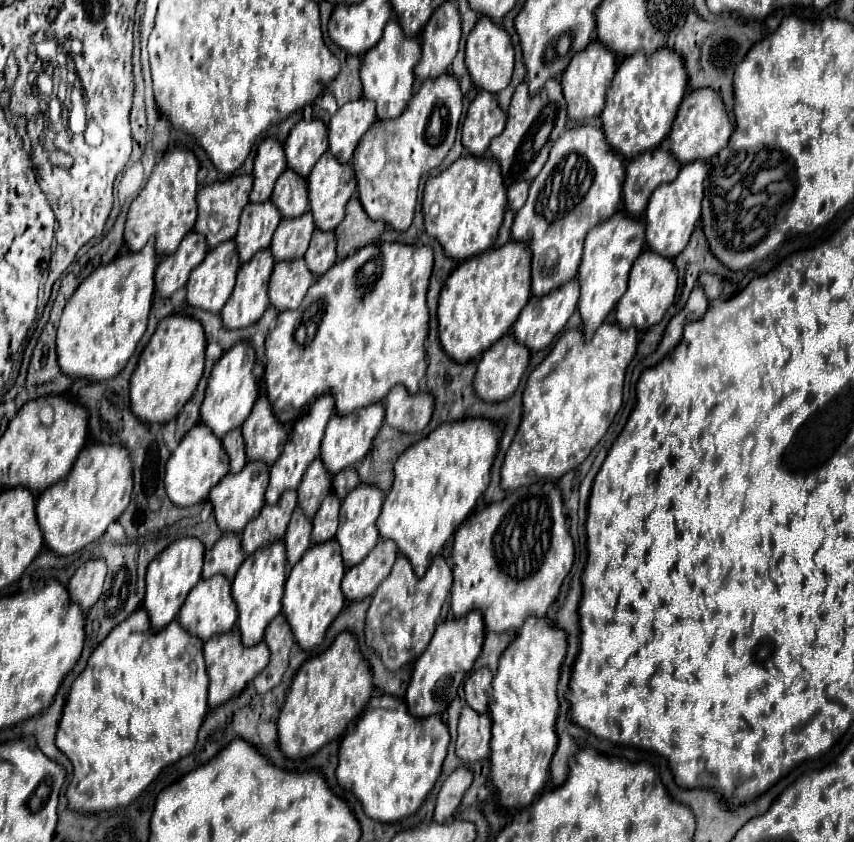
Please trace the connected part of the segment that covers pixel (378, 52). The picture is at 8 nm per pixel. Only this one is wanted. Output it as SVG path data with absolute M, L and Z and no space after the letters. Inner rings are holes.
M397 19L387 21L381 41L363 55L361 63L361 83L363 83L363 97L375 101L377 105L377 119L395 119L407 107L413 95L413 67L421 57L419 39L411 39L403 33Z

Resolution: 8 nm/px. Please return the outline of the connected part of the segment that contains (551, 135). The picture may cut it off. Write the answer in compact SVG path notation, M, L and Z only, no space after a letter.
M557 79L547 81L535 97L529 97L527 83L521 83L511 99L507 111L507 125L503 133L495 137L489 145L489 153L501 163L505 185L511 185L515 181L533 181L537 173L543 169L551 145L565 131L565 125L567 125L567 107Z

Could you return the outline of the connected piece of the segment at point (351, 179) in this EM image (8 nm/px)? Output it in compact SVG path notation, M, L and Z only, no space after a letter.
M327 151L323 153L323 157L317 161L311 175L307 177L307 189L309 189L309 209L311 209L315 227L323 231L333 231L343 221L345 205L353 195L353 191L357 189L355 171L351 165L341 165L339 161L335 161L335 157L331 157L331 153Z

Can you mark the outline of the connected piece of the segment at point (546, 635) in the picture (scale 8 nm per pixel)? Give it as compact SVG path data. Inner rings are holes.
M529 617L523 627L519 629L515 641L505 649L499 661L499 669L493 677L493 693L489 701L489 715L493 719L493 737L491 737L491 783L499 795L499 807L515 809L527 807L531 801L541 793L551 757L557 749L557 733L555 733L555 719L557 719L557 683L559 683L559 669L567 653L567 635L553 627L547 619Z

